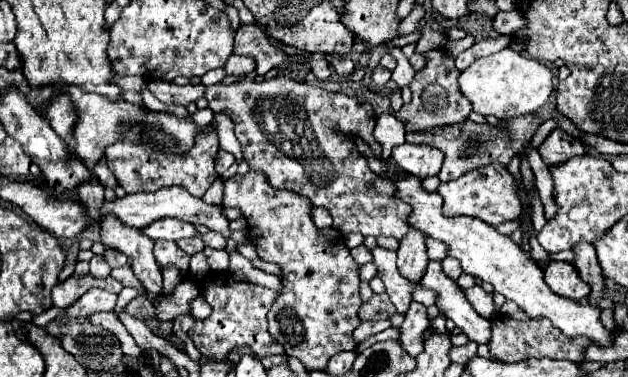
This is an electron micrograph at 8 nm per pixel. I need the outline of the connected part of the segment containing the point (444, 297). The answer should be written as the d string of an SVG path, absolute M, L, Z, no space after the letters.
M429 261L419 285L437 293L435 305L447 319L451 319L469 337L469 341L489 343L489 335L491 335L489 319L481 317L469 305L465 291L457 285L457 281L453 281L443 273L441 261Z

